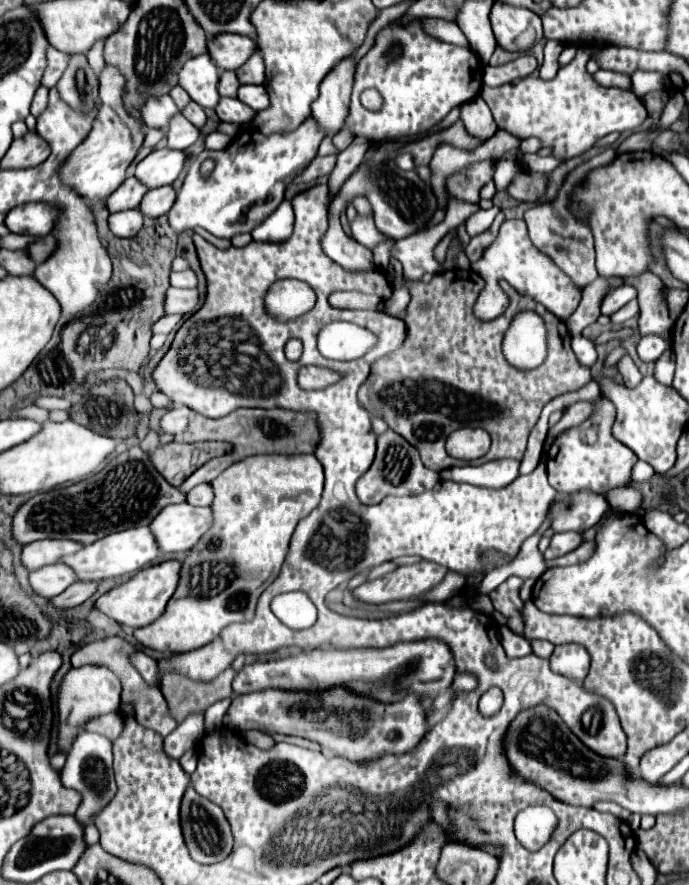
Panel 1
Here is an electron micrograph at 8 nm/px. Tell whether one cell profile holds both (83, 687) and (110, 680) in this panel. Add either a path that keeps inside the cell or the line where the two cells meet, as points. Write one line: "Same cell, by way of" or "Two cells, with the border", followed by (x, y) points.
Same cell, by way of (98, 678)

